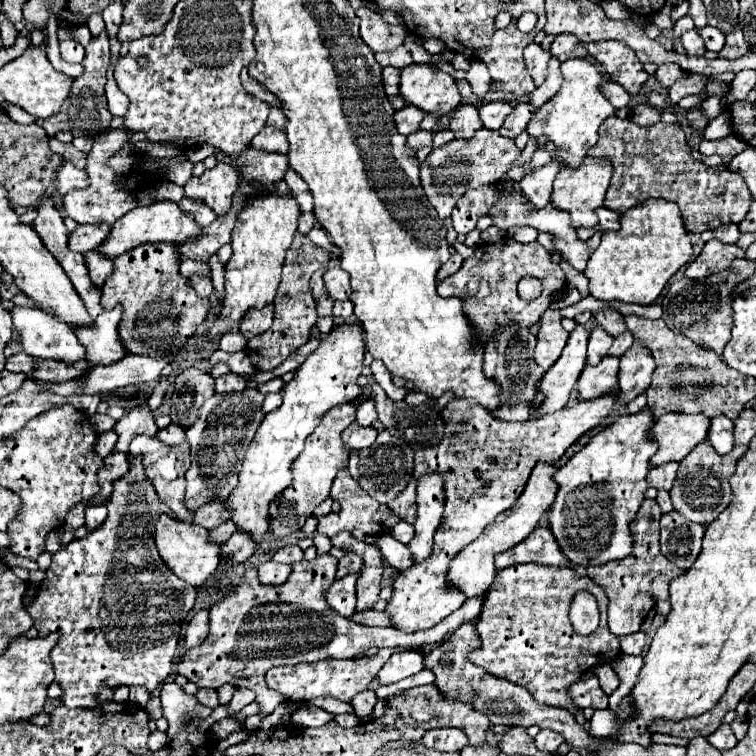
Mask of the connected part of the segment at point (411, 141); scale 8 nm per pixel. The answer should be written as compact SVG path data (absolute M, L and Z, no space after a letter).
M417 130L417 132L407 136L407 148L411 148L411 150L419 150L419 148L431 146L431 144L433 144L433 134L431 132Z

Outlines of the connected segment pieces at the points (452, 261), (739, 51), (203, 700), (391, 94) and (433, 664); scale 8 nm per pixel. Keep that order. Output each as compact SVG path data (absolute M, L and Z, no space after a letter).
M453 254L453 256L443 264L443 268L437 272L437 280L445 280L447 276L455 274L455 272L461 268L461 264L463 264L463 258L461 258L459 254Z
M737 28L733 32L729 32L725 36L725 48L719 52L719 58L727 58L727 60L735 60L735 58L741 58L743 54L747 54L749 50L749 44L743 36L743 32Z
M201 688L195 698L199 700L199 704L203 706L209 706L209 708L217 708L219 706L219 700L217 700L217 692L215 690L209 690L209 688Z
M393 66L383 68L383 88L385 88L385 94L395 110L401 110L407 104L399 96L399 70L397 68L393 68Z
M471 620L471 624L461 624L461 628L457 628L457 632L449 634L447 640L443 640L437 648L433 648L425 656L423 668L431 670L435 674L437 690L443 696L447 696L449 700L469 702L479 712L485 712L487 716L491 714L491 724L523 726L523 728L529 728L529 726L551 728L551 730L561 732L571 748L587 748L593 742L593 738L587 734L587 730L583 726L579 726L575 722L575 718L567 710L551 708L551 706L535 702L533 696L525 688L521 688L517 684L511 684L509 680L497 678L497 676L485 672L483 668L475 666L469 660L469 652L473 652L473 650L477 650L481 646L481 640L477 636L475 624L477 624L477 620Z

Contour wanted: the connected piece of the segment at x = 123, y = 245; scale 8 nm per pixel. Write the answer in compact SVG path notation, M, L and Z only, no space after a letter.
M153 202L147 206L137 206L135 210L127 212L121 220L117 220L109 236L105 238L105 244L101 244L97 252L109 258L117 258L127 250L141 246L145 242L185 242L189 238L197 238L199 234L201 226L195 224L187 214L183 214L175 202Z

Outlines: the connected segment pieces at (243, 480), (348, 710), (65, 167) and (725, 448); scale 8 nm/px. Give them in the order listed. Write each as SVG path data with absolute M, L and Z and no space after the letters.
M359 322L337 324L319 348L307 356L307 360L295 370L291 382L283 388L283 404L267 414L255 432L255 438L249 444L249 450L243 458L243 468L239 472L239 484L225 500L225 508L233 512L231 520L237 530L247 532L255 548L265 540L269 530L269 504L291 484L293 472L289 470L293 460L303 450L305 438L317 428L325 412L333 406L357 400L361 388L357 378L363 370L363 328Z
M321 698L321 700L309 700L313 706L337 716L337 714L353 714L353 708L347 702L339 702L335 698Z
M63 162L61 168L57 170L55 186L57 186L57 192L69 192L75 188L87 188L89 180L85 170L77 170L71 162Z
M715 416L711 418L709 436L707 440L719 454L727 454L733 450L733 420L727 416Z

